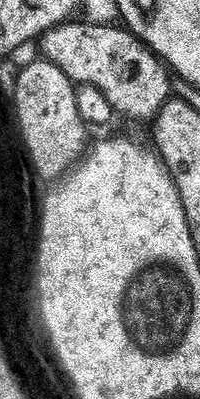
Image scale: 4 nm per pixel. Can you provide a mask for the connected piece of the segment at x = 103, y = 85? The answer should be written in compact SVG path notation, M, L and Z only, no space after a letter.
M83 19L64 21L42 34L42 60L61 67L76 86L97 87L109 103L113 103L120 118L133 117L150 122L159 116L166 101L172 100L171 77L168 66L138 36L118 24L93 25Z

